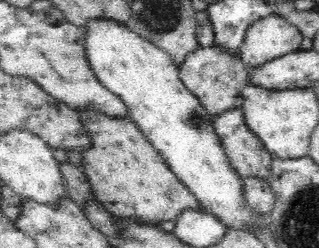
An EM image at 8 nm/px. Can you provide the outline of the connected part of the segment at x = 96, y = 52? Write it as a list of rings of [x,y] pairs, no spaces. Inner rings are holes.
[[[94,17],[93,20],[86,22],[83,31],[85,31],[85,56],[89,61],[89,67],[93,69],[93,74],[105,88],[125,103],[129,117],[142,131],[146,140],[149,140],[149,143],[161,154],[177,179],[197,198],[202,211],[213,214],[228,229],[243,230],[247,226],[268,228],[269,219],[259,214],[252,214],[245,201],[242,178],[233,167],[230,167],[230,161],[227,160],[221,140],[213,127],[213,116],[205,112],[201,101],[183,85],[178,66],[173,63],[169,53],[151,44],[131,27],[117,20],[101,20],[100,17]]]

